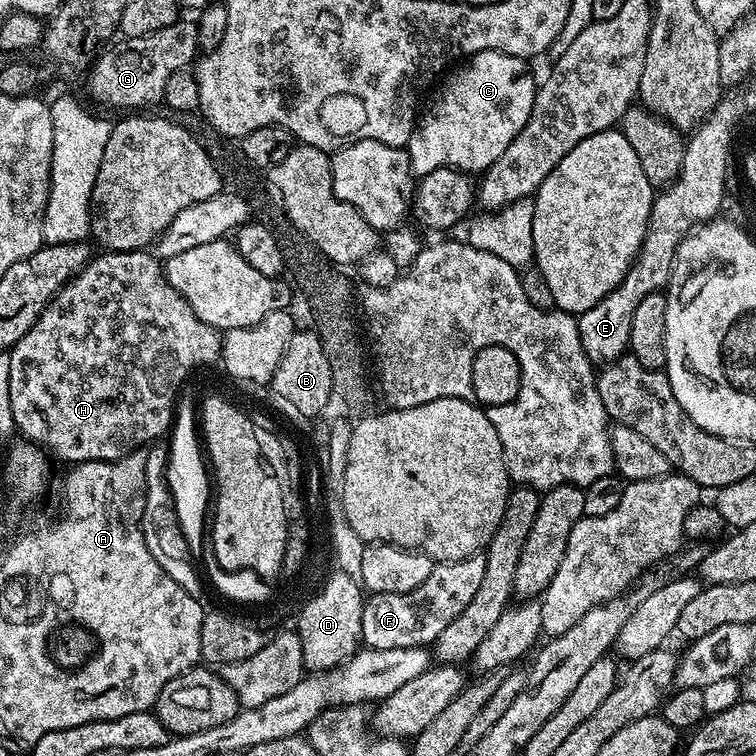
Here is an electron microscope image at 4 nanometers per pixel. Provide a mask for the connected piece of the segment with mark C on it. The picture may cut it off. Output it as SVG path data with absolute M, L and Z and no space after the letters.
M486 50L467 57L456 67L443 77L444 85L437 90L432 105L419 113L408 139L410 166L417 177L439 168L483 174L518 138L530 110L534 110L538 80L528 69L529 61Z

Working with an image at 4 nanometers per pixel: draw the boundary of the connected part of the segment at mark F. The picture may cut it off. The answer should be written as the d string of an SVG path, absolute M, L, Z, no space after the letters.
M476 552L465 560L449 560L437 563L430 570L430 578L406 594L369 595L362 610L362 641L369 648L398 650L399 648L423 648L435 645L438 634L466 610L470 598L482 586L486 574L484 552Z

